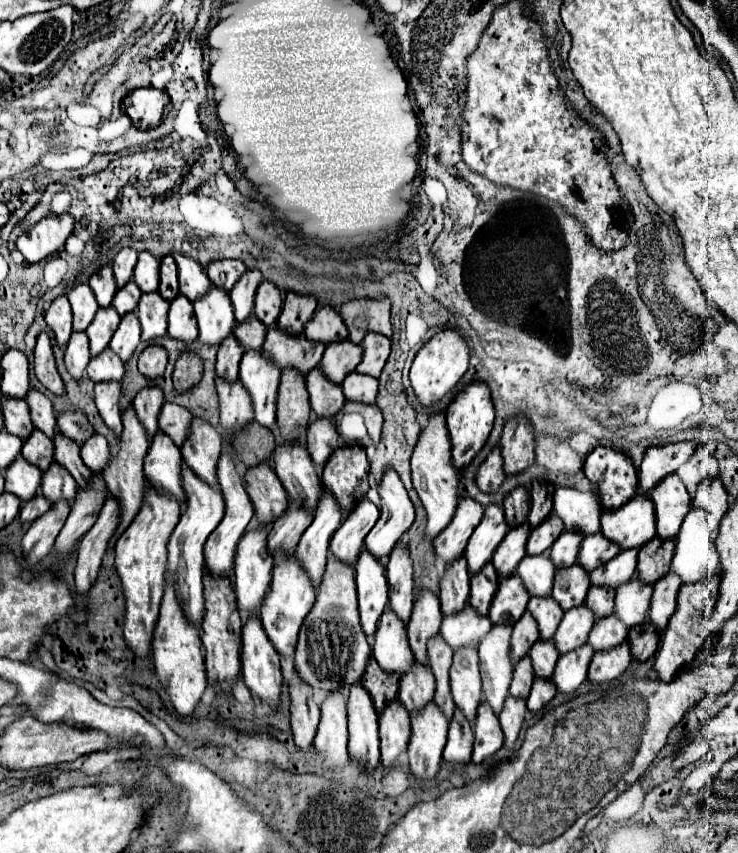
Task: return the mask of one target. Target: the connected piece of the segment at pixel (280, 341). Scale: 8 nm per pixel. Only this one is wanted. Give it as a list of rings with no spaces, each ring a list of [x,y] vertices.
[[[273,324],[267,330],[263,342],[263,352],[267,358],[271,358],[281,368],[293,366],[303,374],[307,374],[321,362],[323,350],[325,350],[323,342],[307,340],[305,334],[289,334],[281,330],[277,324]]]

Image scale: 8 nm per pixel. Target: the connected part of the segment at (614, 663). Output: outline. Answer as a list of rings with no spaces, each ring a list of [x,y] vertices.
[[[625,640],[625,644],[597,652],[597,654],[593,654],[593,660],[589,664],[589,680],[597,682],[597,684],[615,680],[625,672],[625,668],[629,666],[631,660],[633,660],[633,654],[631,654],[627,640]]]

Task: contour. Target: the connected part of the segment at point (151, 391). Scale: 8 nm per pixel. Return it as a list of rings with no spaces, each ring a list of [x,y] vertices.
[[[151,386],[151,388],[141,388],[133,400],[135,412],[141,420],[141,424],[145,426],[149,438],[159,430],[157,426],[157,418],[161,412],[165,398],[163,398],[163,390],[159,386]]]

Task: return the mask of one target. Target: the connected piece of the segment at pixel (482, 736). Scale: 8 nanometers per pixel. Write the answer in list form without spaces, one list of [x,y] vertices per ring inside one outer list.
[[[481,702],[475,716],[475,748],[473,762],[481,764],[487,756],[495,754],[503,746],[503,730],[499,718],[493,714],[487,702]]]

